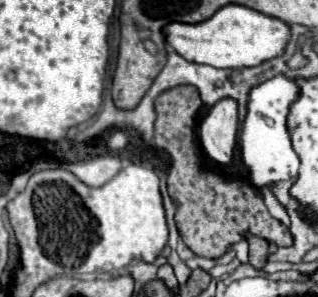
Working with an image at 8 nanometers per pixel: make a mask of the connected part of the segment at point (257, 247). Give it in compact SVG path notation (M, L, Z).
M243 234L243 238L249 242L249 260L251 260L251 266L261 270L263 264L267 262L269 242L265 238L259 238L259 236L253 236L253 234Z

